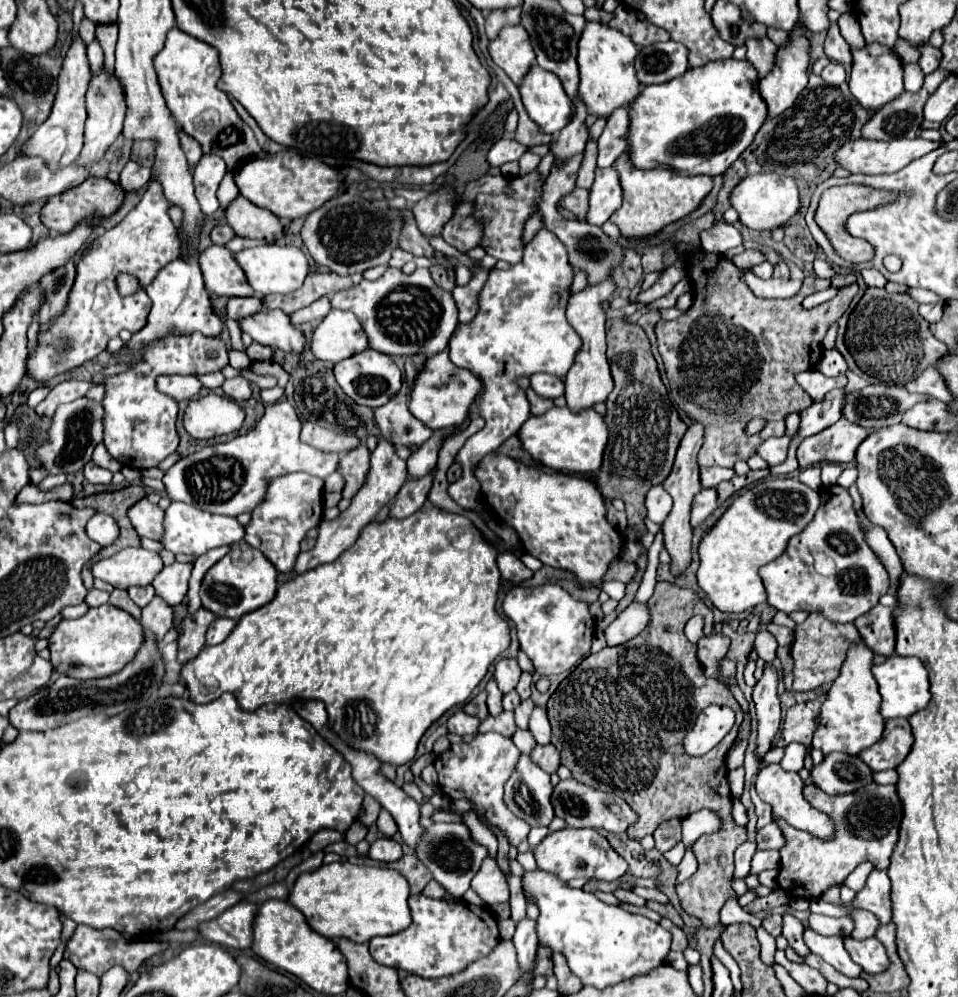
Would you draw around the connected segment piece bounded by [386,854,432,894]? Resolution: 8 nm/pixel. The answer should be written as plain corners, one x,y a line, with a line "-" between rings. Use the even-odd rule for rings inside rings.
412,854
412,856
402,856
400,860
386,864
394,870
398,870
410,884
410,892
412,894
420,894
424,890
424,886
432,880
432,874
424,868
424,864
420,864
420,860

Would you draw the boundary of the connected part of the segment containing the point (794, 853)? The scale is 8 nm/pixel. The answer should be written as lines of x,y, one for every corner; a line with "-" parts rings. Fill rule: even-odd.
876,782
842,796
828,796
814,784
804,786
804,798
810,806
826,812
836,824
836,840
822,842
808,832
792,828
786,820
778,818
776,824
786,836
786,846
780,850
780,874
778,884
796,898
818,898
832,886
842,886
844,878
860,864
872,862
874,868
888,868
892,850
898,842
898,830
902,822
902,802
896,786
880,786

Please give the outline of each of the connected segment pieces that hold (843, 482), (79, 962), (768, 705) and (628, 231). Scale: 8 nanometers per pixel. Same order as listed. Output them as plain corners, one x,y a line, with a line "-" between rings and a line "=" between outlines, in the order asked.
848,466
848,468
844,468
842,476
838,478
838,484
844,488
850,488
856,482
856,476
858,476
858,470
854,466
=
80,924
80,926
76,926
74,934
66,942
64,958
68,958
76,968
88,970
88,972
92,972
96,976
102,976
112,966
122,966
126,972
132,974
148,958
152,958
154,954
164,952
166,948
170,948
168,942
156,942
156,940
136,940
134,942
134,940
126,940
116,930
98,930
98,928
86,928
84,924
=
768,664
764,668
762,678
754,684
752,700
756,704
756,718
758,718
758,760
764,752
770,750
778,730
780,730
780,698
778,698
778,670
=
624,152
612,164
612,168
620,176
620,186
624,188
624,202
610,216
610,220
628,238
642,238
646,234
654,234
660,228
664,228
666,224
672,224
672,222
688,216
702,202
702,198
712,190
710,176
682,176
682,174
674,174
668,168
636,170
636,166
630,164
628,152

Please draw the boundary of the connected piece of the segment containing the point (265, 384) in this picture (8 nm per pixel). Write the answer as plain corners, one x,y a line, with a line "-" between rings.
252,366
240,370
240,376
244,376
252,388
258,388
258,390
264,390
264,388
272,388
276,386
276,378
274,376
260,376
252,370

